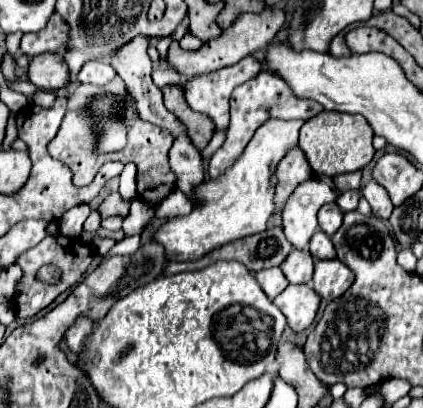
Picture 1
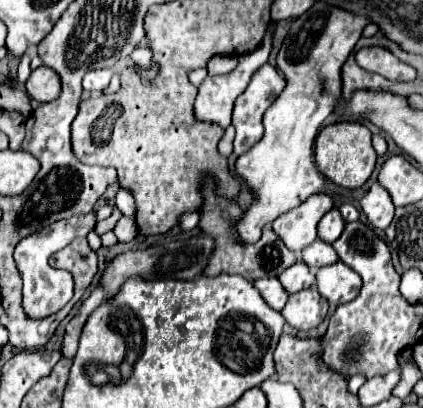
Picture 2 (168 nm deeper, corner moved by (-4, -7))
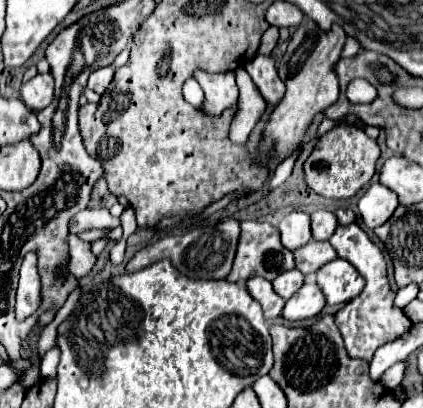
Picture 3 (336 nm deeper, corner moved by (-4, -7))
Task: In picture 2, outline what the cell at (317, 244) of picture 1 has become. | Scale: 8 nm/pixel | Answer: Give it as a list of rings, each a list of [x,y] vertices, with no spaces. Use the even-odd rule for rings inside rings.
[[[317,238],[313,244],[307,246],[307,250],[303,250],[303,260],[309,268],[321,268],[321,266],[335,264],[339,260],[339,256],[331,244]]]

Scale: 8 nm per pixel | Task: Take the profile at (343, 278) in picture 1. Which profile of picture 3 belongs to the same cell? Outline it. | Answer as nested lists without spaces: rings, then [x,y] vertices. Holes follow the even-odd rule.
[[[335,258],[317,272],[317,284],[323,290],[327,304],[335,306],[347,304],[355,296],[359,296],[365,286],[365,280],[347,260]]]

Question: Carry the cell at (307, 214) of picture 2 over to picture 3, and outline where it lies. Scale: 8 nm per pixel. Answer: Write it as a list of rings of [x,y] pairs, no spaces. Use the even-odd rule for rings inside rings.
[[[291,212],[281,220],[281,244],[287,250],[295,250],[311,240],[311,226],[307,212]]]

